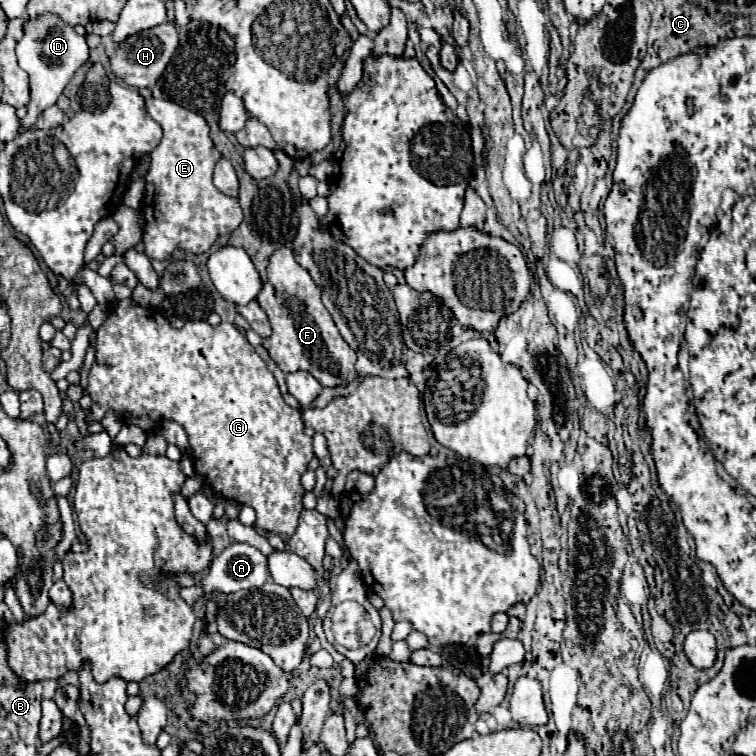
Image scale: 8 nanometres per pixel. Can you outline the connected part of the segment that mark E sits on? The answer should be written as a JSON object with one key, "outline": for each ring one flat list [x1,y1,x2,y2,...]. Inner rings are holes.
{"outline":[[145,99,147,113,163,127,161,143,151,151,149,171,145,175,145,195,141,201,143,215,143,253,149,259,165,261,175,249,205,253,221,235,227,235,243,221,239,201,221,193,211,177,221,153,209,137,207,121,167,99]]}

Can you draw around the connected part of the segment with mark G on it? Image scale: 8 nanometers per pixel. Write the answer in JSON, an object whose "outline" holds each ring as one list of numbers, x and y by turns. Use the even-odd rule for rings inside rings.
{"outline":[[123,299,119,301,111,313,107,315,105,323,99,327,97,331,97,345,95,345,97,353,95,353,95,363,89,371,89,385,87,391,93,399,93,407,91,411,87,411,89,421,91,419,101,419,109,409,117,411,125,423,133,423,137,427,141,427,147,433,153,433,159,429,159,421,161,419,175,419,177,423,183,425,187,437,189,437,189,445,193,449,193,459,195,459,195,469,199,471,199,475,209,477,209,487,213,489,215,495,219,495,221,499,229,499,229,501,237,501,241,505,249,505,255,509,257,519,255,519,255,527,265,529,265,531,273,531,273,533,285,533,285,535,293,535,297,529,297,519,299,513,303,509,303,487,301,487,301,475,307,471,309,461,313,459,313,449,311,449,311,439,303,433,303,419,301,413,293,407,289,407,277,387,277,381,273,377,273,373,267,369,265,361,257,355,257,351,253,349,253,345,249,345,249,341,245,339,245,333,241,333,235,325,231,323,221,323,217,327,211,327,207,321,187,321,181,329,173,329,169,325,169,321,157,311,157,309,145,309,139,305,133,305,131,299]]}

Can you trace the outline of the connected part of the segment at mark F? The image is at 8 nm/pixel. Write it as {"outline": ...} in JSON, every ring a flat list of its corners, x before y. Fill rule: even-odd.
{"outline":[[281,247,271,255,267,267,267,283,257,297,257,303,267,313,273,335,269,343,263,341,263,347,269,351,271,359,283,373,309,371,323,387,345,385,355,377,355,351,343,341,339,329,335,327,329,311,321,301,319,287,311,281,307,269,303,269,295,259,289,247]]}

